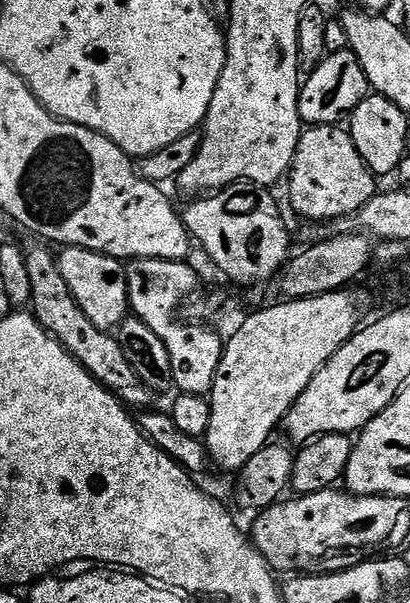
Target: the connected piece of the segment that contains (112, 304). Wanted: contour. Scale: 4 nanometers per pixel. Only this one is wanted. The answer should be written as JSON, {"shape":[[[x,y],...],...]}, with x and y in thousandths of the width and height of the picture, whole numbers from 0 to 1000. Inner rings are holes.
{"shape":[[[163,408],[146,418],[151,421],[137,423],[144,451],[154,451],[154,464],[163,464],[163,478],[173,478],[173,491],[183,491],[212,531],[222,531],[222,537],[244,547],[283,549],[317,519],[307,436],[266,421],[205,415],[190,408]]]}

